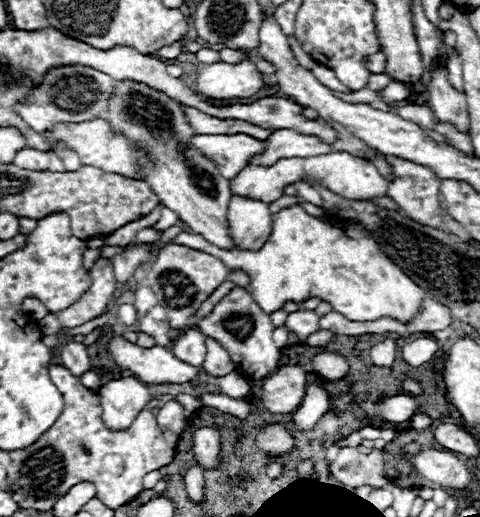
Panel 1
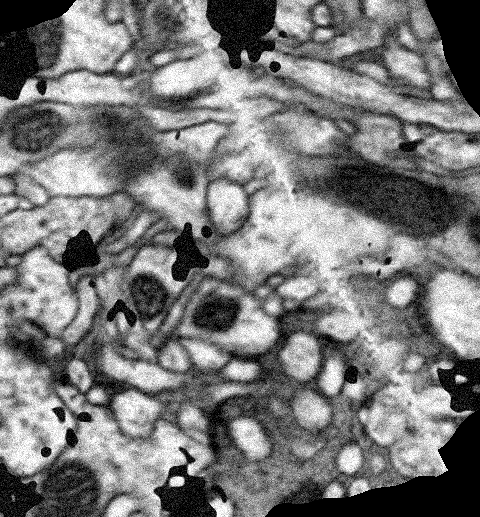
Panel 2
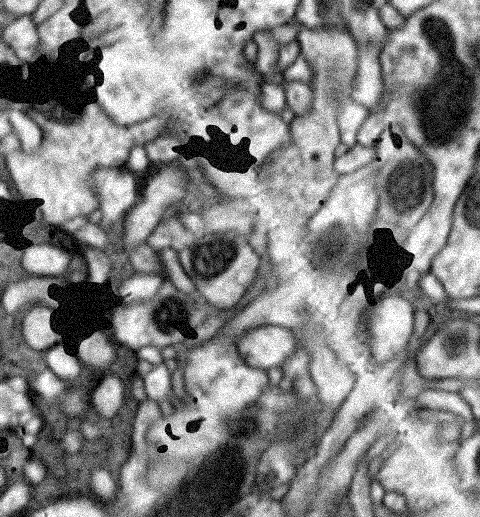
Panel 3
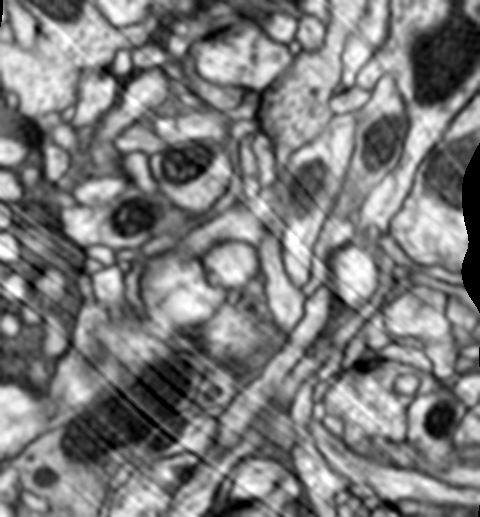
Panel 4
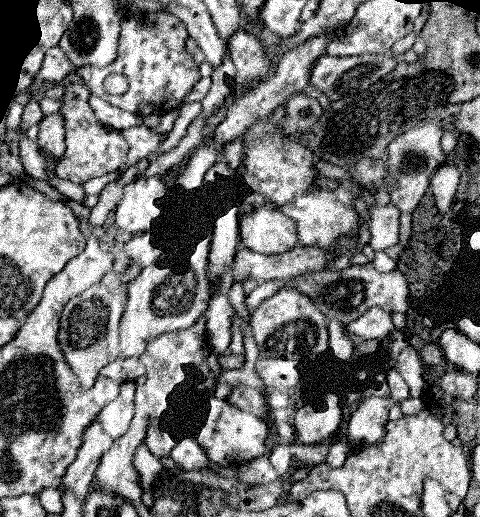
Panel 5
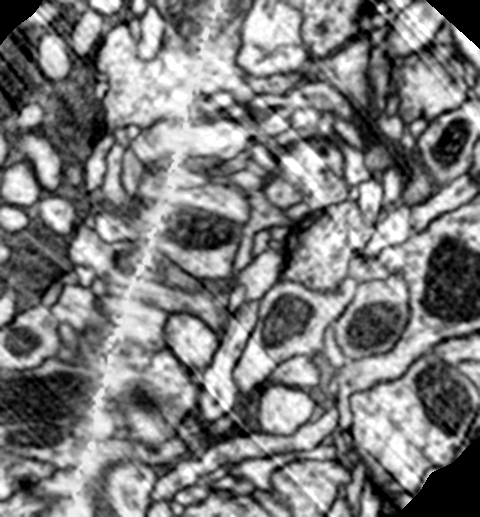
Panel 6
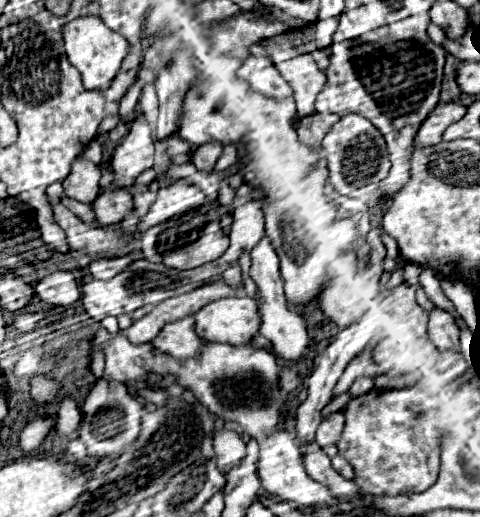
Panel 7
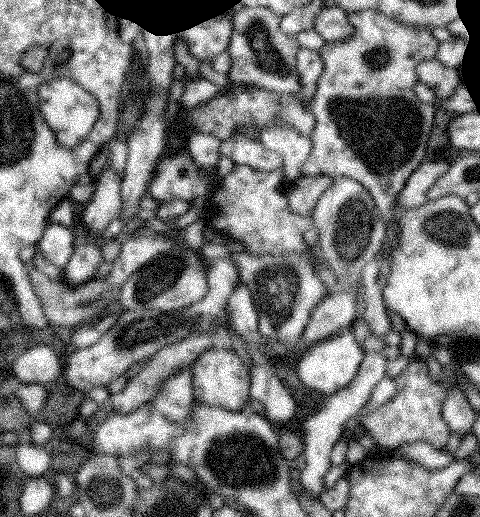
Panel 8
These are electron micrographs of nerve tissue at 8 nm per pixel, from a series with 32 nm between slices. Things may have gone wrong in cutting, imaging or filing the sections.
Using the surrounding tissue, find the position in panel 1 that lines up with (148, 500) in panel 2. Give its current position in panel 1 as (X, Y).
(107, 487)

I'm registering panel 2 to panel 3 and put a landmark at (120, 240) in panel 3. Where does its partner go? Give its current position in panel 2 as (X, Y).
(174, 389)

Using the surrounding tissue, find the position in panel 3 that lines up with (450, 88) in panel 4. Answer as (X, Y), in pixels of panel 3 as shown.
(459, 130)

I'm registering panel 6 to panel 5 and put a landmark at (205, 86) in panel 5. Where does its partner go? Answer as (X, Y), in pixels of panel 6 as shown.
(181, 495)

